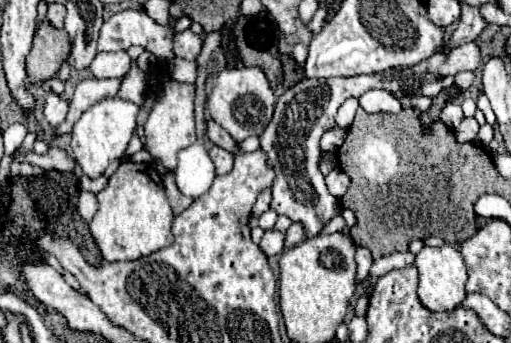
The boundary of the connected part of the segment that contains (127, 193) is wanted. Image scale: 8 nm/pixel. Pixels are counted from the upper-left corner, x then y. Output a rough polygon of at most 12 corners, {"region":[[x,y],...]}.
{"region":[[124,160],[90,232],[106,262],[172,246],[172,208],[150,164]]}

